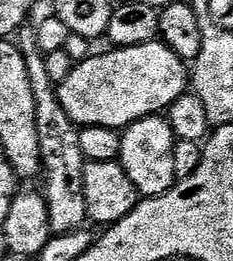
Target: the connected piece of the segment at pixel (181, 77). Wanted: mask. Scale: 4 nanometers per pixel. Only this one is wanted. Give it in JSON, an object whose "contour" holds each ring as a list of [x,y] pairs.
{"contour":[[[161,40],[126,48],[114,47],[110,51],[80,62],[60,88],[60,104],[75,126],[99,125],[122,131],[141,117],[169,110],[173,102],[187,92],[187,66]]]}

